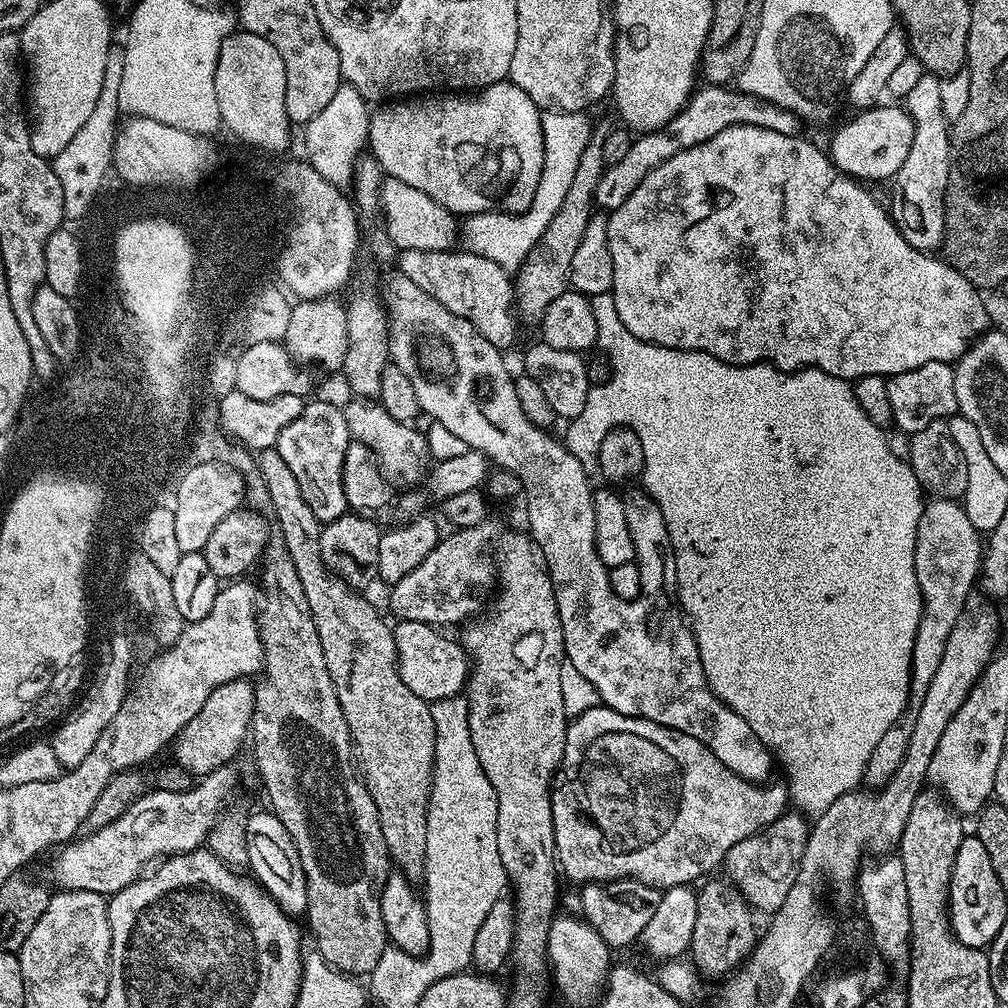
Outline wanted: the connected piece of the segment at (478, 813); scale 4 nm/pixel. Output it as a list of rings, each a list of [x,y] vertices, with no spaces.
[[[463,695],[451,696],[431,701],[431,706],[436,727],[436,749],[427,812],[426,866],[422,881],[422,898],[430,925],[430,946],[423,958],[428,968],[432,968],[432,980],[436,982],[455,972],[465,971],[471,965],[475,935],[478,934],[487,911],[503,897],[508,879],[498,853],[497,792],[486,778],[478,762],[478,754],[474,754],[467,699]]]

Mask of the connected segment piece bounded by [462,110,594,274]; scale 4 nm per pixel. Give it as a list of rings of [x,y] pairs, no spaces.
[[[545,111],[541,115],[542,130],[544,131],[544,178],[541,180],[538,190],[534,194],[534,202],[524,212],[474,212],[467,217],[462,224],[462,248],[463,251],[473,252],[482,258],[490,258],[490,262],[498,262],[509,274],[515,273],[522,266],[522,262],[534,250],[534,246],[546,234],[546,226],[554,219],[554,213],[562,206],[566,193],[570,191],[574,174],[578,170],[578,158],[582,158],[582,150],[592,137],[593,121],[587,120],[584,112],[553,112]]]

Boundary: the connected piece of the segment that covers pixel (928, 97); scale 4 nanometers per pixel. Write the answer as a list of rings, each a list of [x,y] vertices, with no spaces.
[[[926,74],[918,78],[914,90],[906,98],[906,109],[913,120],[914,138],[910,152],[898,170],[892,185],[890,215],[902,238],[919,252],[935,253],[944,242],[944,199],[946,182],[950,178],[952,141],[950,121],[942,114],[940,76]]]

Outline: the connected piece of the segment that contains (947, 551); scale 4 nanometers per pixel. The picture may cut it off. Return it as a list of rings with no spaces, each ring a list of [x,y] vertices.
[[[932,498],[925,503],[916,531],[914,564],[916,581],[924,599],[924,613],[914,638],[908,707],[898,722],[894,722],[894,726],[882,734],[878,746],[870,750],[863,783],[872,790],[886,786],[886,782],[894,778],[898,766],[902,766],[902,758],[906,758],[906,746],[910,746],[910,730],[914,730],[916,715],[918,710],[922,710],[926,690],[930,690],[930,682],[934,682],[934,674],[938,674],[938,666],[942,666],[946,642],[960,621],[966,598],[977,587],[982,572],[982,533],[970,523],[970,518],[966,518],[963,503],[943,498]]]

